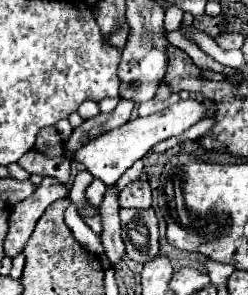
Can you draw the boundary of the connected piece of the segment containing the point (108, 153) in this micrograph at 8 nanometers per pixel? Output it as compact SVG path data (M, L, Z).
M180 100L180 102L168 106L168 108L160 110L160 112L154 112L154 114L146 116L146 118L128 120L126 124L122 124L122 126L110 130L110 132L104 132L104 134L100 134L96 138L90 138L80 150L76 150L72 154L68 154L66 148L64 148L64 156L74 160L74 162L84 164L88 172L92 172L96 178L100 178L106 184L106 188L110 188L124 174L124 170L128 170L136 160L144 158L154 144L158 144L158 142L162 142L166 138L182 134L192 124L202 120L204 112L206 112L204 104L200 104L196 100Z

